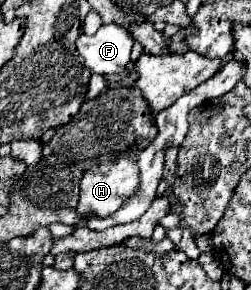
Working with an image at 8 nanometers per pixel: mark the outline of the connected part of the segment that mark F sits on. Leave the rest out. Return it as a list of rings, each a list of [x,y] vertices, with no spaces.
[[[111,23],[111,25],[101,25],[99,31],[89,37],[89,35],[79,35],[77,39],[77,53],[85,59],[85,65],[91,73],[121,73],[125,65],[131,61],[131,47],[133,47],[133,37],[127,29]]]

